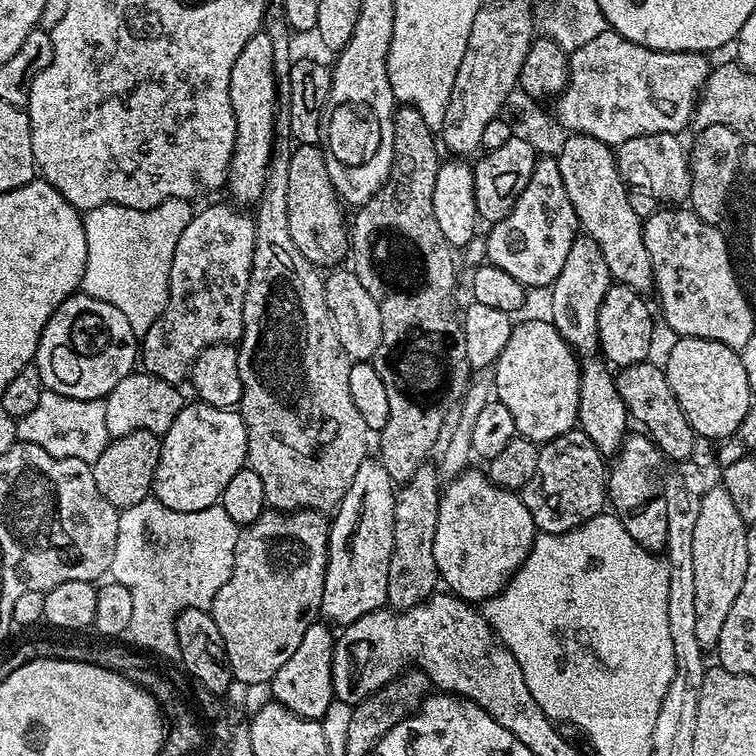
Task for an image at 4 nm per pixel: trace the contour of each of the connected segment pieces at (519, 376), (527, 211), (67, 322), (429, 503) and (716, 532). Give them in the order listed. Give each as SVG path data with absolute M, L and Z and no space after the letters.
M547 319L524 320L515 325L510 334L510 342L506 342L506 350L494 365L494 396L514 414L514 426L517 433L534 441L538 446L549 444L554 438L573 431L577 427L580 415L580 370L581 361L572 345L567 344L558 334L558 330Z
M555 158L537 159L534 174L530 174L526 190L522 190L518 202L514 202L514 210L487 230L488 237L484 240L487 263L506 270L510 278L529 289L547 289L556 281L581 227L570 194L566 194L566 186L562 186L562 170L558 170Z
M83 294L67 296L42 330L34 366L45 389L66 398L103 400L138 364L138 337L110 302Z
M426 462L396 493L394 546L387 579L387 605L393 611L404 611L420 605L435 593L436 584L439 585L439 572L433 550L442 491L440 483L442 484L442 480L437 467Z
M723 486L700 496L698 522L694 525L694 611L698 613L694 631L705 650L718 642L730 606L734 606L734 598L742 590L748 561L748 529Z

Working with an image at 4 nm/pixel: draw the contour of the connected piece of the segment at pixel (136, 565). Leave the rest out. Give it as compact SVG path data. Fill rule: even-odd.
M149 498L123 509L118 518L118 542L114 546L110 576L115 583L130 590L130 598L134 601L127 639L132 639L131 643L137 649L149 648L168 660L179 661L176 616L187 608L211 609L218 590L222 590L222 586L226 586L232 576L234 550L239 537L240 528L219 502L211 504L206 510L179 512Z

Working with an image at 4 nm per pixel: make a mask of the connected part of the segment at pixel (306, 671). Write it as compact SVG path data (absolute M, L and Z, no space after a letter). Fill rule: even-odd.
M314 622L310 625L306 634L302 634L302 642L298 650L294 650L290 658L286 658L282 670L278 670L270 681L271 699L302 718L321 720L326 714L326 706L330 706L334 699L332 695L333 643L334 632L327 623Z

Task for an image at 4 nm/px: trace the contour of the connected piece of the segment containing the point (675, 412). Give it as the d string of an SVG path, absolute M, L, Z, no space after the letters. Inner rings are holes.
M645 362L621 368L615 373L616 389L622 402L628 407L628 415L633 421L641 424L643 431L651 436L661 452L669 461L690 461L694 449L696 432L690 426L682 406L678 406L678 398L674 398L674 390L670 390L670 382L666 378L663 367L659 363Z

